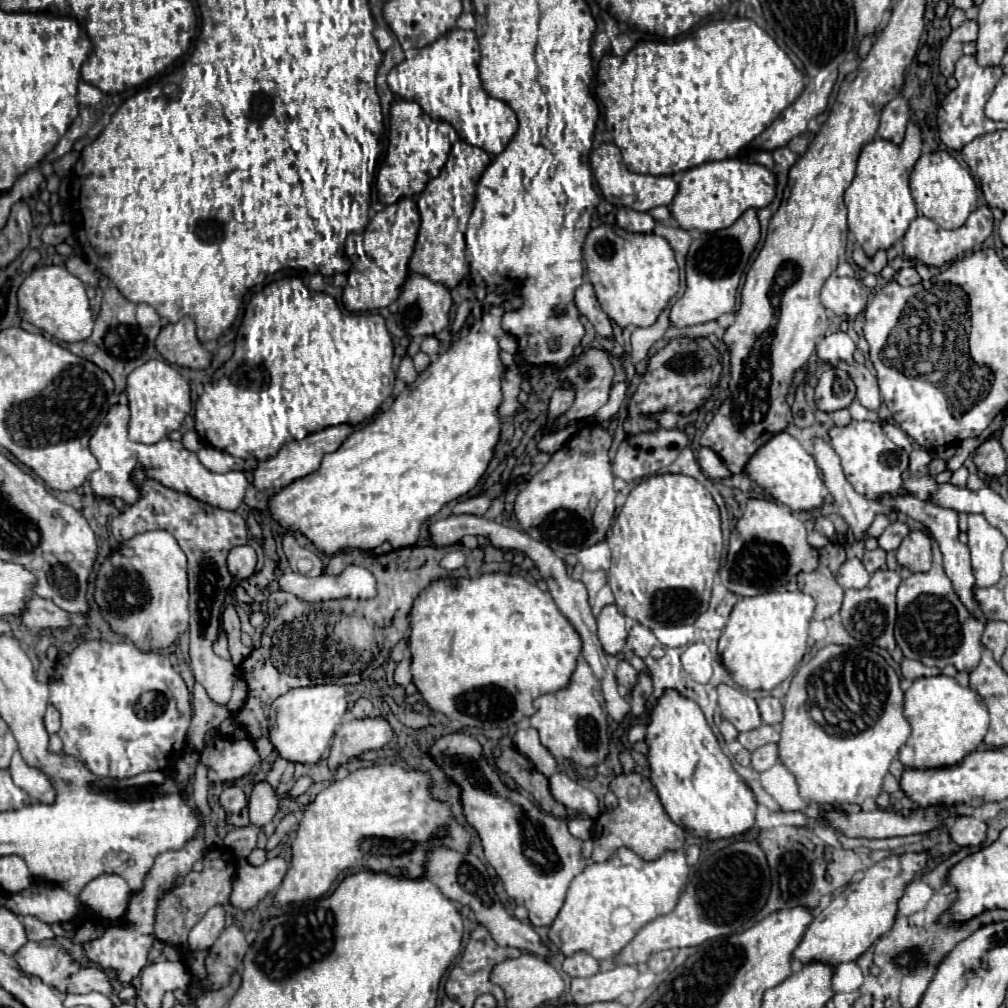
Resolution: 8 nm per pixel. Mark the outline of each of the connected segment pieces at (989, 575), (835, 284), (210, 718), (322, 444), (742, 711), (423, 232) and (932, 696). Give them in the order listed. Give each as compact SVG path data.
M969 514L969 550L977 586L993 586L1001 578L1001 554L1007 548L1005 536L985 522L983 514Z
M841 262L821 288L823 306L839 316L857 316L867 304L867 290L849 262Z
M195 682L193 686L193 720L187 734L187 750L203 750L207 732L215 730L229 716L227 706L217 706L207 696L205 688Z
M339 424L339 426L331 426L331 428L325 428L321 432L315 432L315 434L309 434L307 438L303 440L293 440L293 442L287 442L273 458L269 460L263 460L263 462L257 462L255 470L253 470L253 486L257 490L279 490L279 488L285 488L289 486L291 482L295 482L297 478L303 478L307 474L311 474L313 470L319 468L321 464L321 458L329 452L335 452L341 442L351 434L351 426L349 424Z
M719 684L719 708L725 720L729 720L739 732L749 732L759 728L761 714L757 702L743 690L727 684Z
M463 140L453 144L449 160L441 168L439 178L429 180L425 190L417 196L421 222L409 262L411 272L427 276L449 290L455 288L469 274L469 262L465 258L465 226L475 202L475 184L489 162L491 156L485 150L471 146Z
M945 674L913 680L911 688L905 692L903 714L913 728L907 744L899 750L899 760L907 768L953 766L983 742L989 728L989 712L983 698Z

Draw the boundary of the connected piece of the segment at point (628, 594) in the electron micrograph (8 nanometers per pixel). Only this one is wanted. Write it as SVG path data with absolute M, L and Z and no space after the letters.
M657 474L641 480L629 492L627 502L615 518L615 528L611 528L611 538L607 544L613 554L607 584L613 590L617 608L625 616L653 630L657 626L693 624L697 614L703 614L709 608L711 586L719 570L723 546L721 518L713 496L695 478L685 474Z

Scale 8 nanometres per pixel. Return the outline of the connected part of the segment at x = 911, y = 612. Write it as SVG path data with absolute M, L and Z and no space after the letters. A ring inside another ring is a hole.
M933 546L933 564L927 572L913 572L901 582L897 590L897 624L895 640L903 650L905 658L919 660L925 666L945 668L953 664L959 672L971 672L983 654L981 634L985 622L969 614L969 610L959 600L949 576L943 570L943 556L937 546Z

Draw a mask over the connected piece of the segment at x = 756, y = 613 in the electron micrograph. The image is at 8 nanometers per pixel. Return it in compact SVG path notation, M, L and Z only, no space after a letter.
M799 590L739 598L719 638L723 666L731 672L735 684L745 690L773 690L789 678L807 650L807 632L813 610L815 600Z

